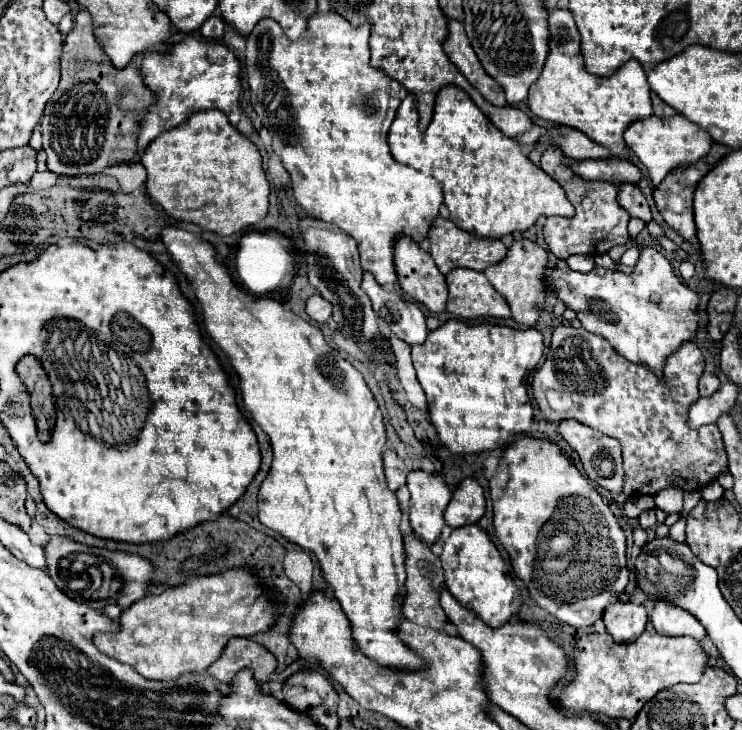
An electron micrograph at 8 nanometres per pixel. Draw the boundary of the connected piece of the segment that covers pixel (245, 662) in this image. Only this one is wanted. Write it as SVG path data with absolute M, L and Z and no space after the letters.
M230 639L222 657L208 667L208 673L220 683L230 685L240 669L252 669L258 683L266 683L276 671L276 659L270 651L252 639Z

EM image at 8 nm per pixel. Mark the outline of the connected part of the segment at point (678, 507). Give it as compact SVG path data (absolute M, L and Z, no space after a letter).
M662 489L658 495L654 495L656 507L664 513L680 513L682 511L682 489Z

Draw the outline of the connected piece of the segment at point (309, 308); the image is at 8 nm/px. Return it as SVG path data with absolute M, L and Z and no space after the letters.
M312 295L308 299L308 303L306 303L306 313L308 313L310 319L314 319L318 323L326 323L330 319L330 315L332 315L332 305L324 297Z

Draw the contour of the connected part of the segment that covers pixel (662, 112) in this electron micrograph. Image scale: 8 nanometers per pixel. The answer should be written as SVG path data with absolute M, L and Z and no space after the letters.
M652 93L652 105L654 105L654 115L658 115L658 117L668 117L668 115L676 115L676 111L670 107L670 105L666 105L656 93Z

